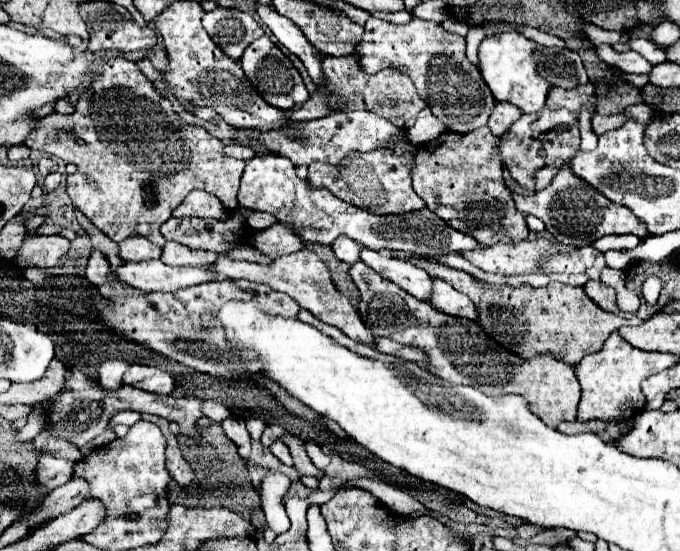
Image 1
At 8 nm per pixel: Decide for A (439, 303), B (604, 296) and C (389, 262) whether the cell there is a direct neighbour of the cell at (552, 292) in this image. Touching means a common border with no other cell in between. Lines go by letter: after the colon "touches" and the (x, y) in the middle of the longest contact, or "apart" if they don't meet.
A: touches (460, 292)
B: touches (589, 297)
C: touches (420, 267)

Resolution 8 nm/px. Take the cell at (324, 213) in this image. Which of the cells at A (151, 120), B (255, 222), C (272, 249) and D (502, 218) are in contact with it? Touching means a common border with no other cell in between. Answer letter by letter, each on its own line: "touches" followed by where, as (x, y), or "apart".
A: touches (239, 185)
B: touches (265, 212)
C: touches (292, 229)
D: touches (453, 227)

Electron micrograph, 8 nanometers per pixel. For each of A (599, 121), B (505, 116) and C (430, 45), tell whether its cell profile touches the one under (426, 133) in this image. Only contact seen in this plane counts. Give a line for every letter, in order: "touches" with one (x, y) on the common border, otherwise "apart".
A: apart
B: apart
C: touches (437, 117)

